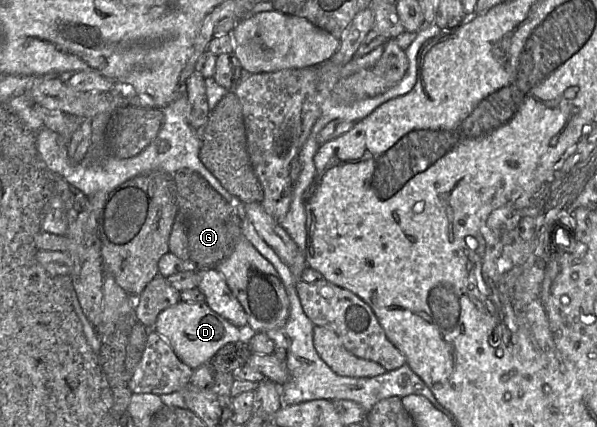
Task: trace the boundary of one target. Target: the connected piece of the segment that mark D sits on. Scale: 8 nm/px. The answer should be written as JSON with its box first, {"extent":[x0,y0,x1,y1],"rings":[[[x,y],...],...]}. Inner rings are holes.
{"extent":[152,300,247,370],"rings":[[[182,300],[160,312],[152,329],[165,338],[178,357],[193,370],[209,363],[225,344],[243,340],[247,332],[213,311],[205,301]]]}

